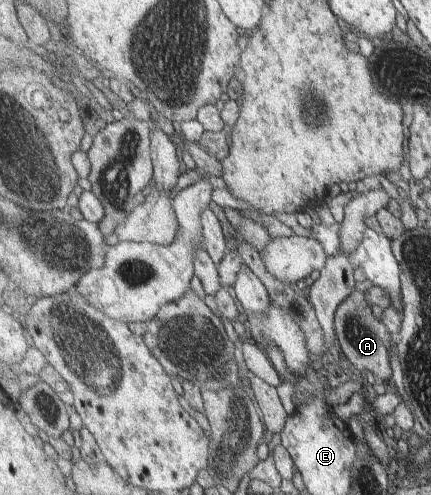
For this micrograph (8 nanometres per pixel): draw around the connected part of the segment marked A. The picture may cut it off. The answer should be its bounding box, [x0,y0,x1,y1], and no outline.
[335,290,398,382]

